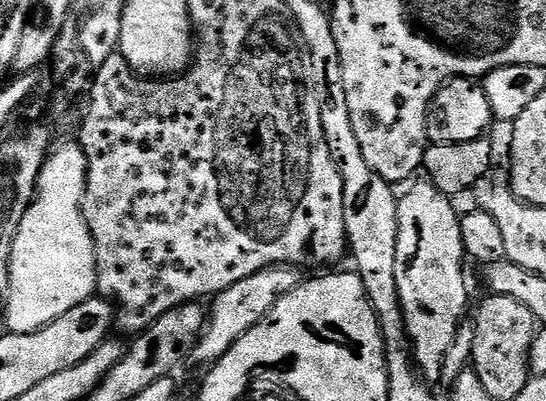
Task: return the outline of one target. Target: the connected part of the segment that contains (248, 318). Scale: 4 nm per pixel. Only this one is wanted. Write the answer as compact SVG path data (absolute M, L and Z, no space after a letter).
M286 265L266 267L261 273L253 273L253 277L245 277L245 281L237 281L237 285L229 285L229 289L214 296L210 300L211 307L209 303L207 328L203 330L198 345L193 349L190 362L210 365L225 357L231 346L241 337L245 337L245 333L249 333L253 325L260 323L275 308L277 301L281 301L281 297L299 287L301 282L299 275L301 271L297 267Z

